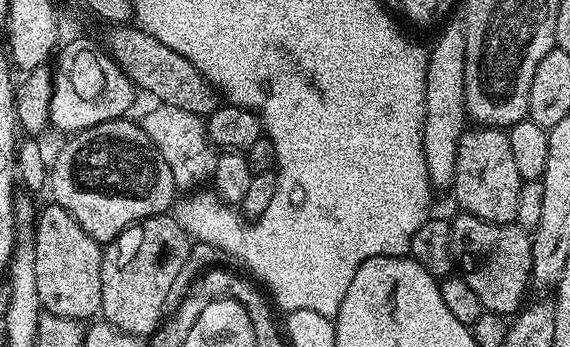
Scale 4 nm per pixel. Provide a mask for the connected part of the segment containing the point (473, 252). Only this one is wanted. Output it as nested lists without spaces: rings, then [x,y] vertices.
[[[465,212],[459,215],[458,219],[450,222],[450,251],[454,253],[460,277],[466,281],[468,288],[472,288],[472,292],[476,292],[476,296],[480,296],[483,311],[503,316],[517,315],[523,309],[522,297],[525,296],[526,289],[532,286],[530,277],[532,272],[531,235],[517,224],[485,222]]]

